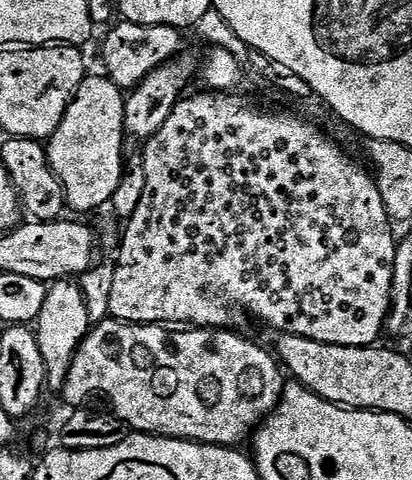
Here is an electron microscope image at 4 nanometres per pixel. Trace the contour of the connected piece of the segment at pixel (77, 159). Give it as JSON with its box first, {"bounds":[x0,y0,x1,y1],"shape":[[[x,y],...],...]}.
{"bounds":[46,77,126,214],"shape":[[[85,77],[66,108],[62,124],[58,124],[52,137],[47,139],[46,149],[52,170],[62,184],[69,207],[80,214],[107,207],[126,171],[125,97],[125,91],[115,86],[111,78]]]}

